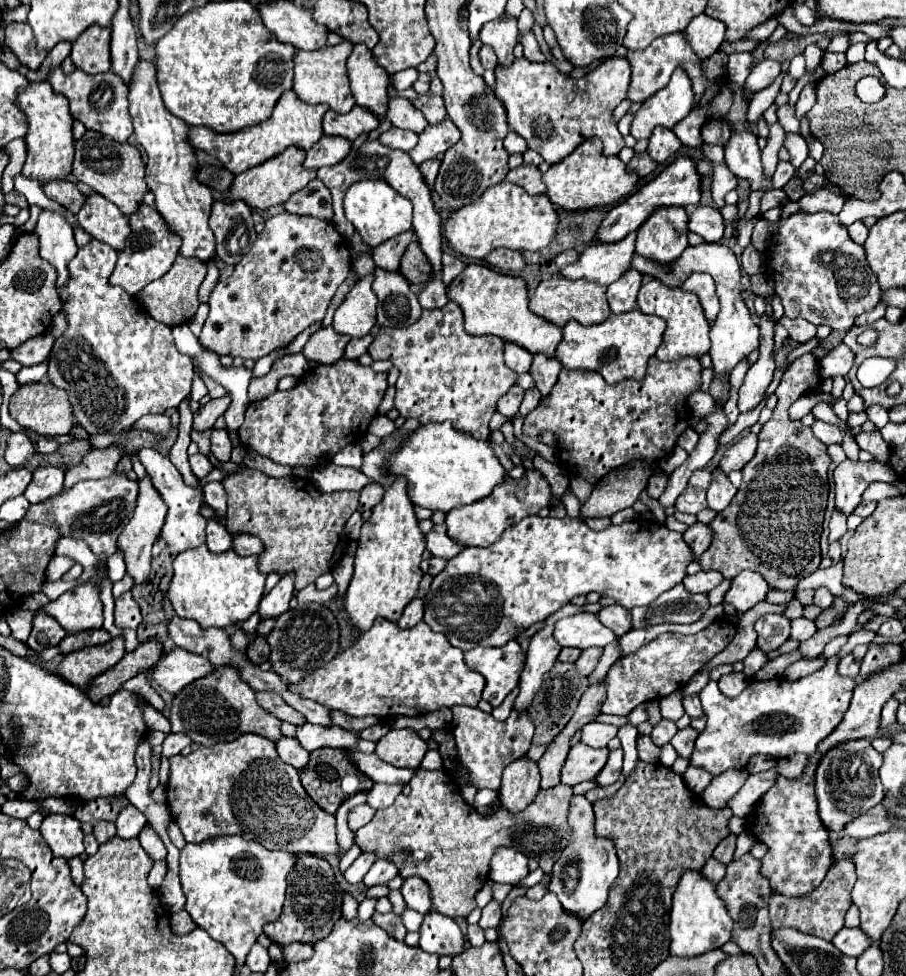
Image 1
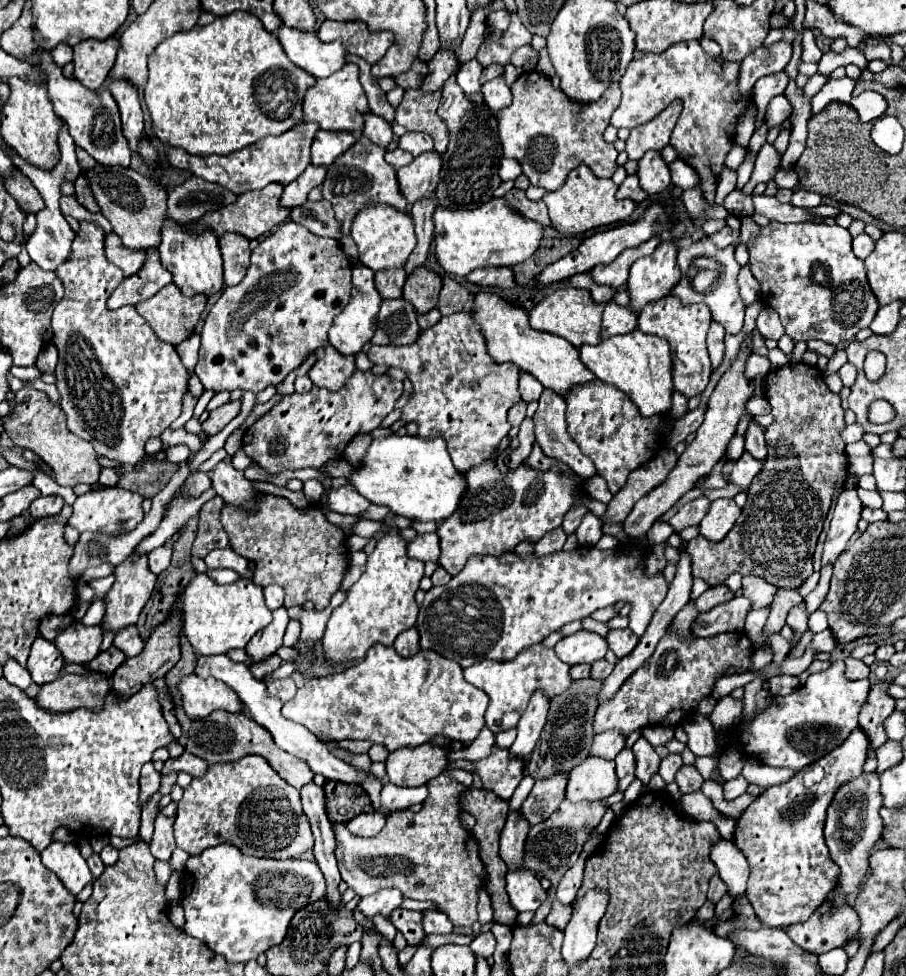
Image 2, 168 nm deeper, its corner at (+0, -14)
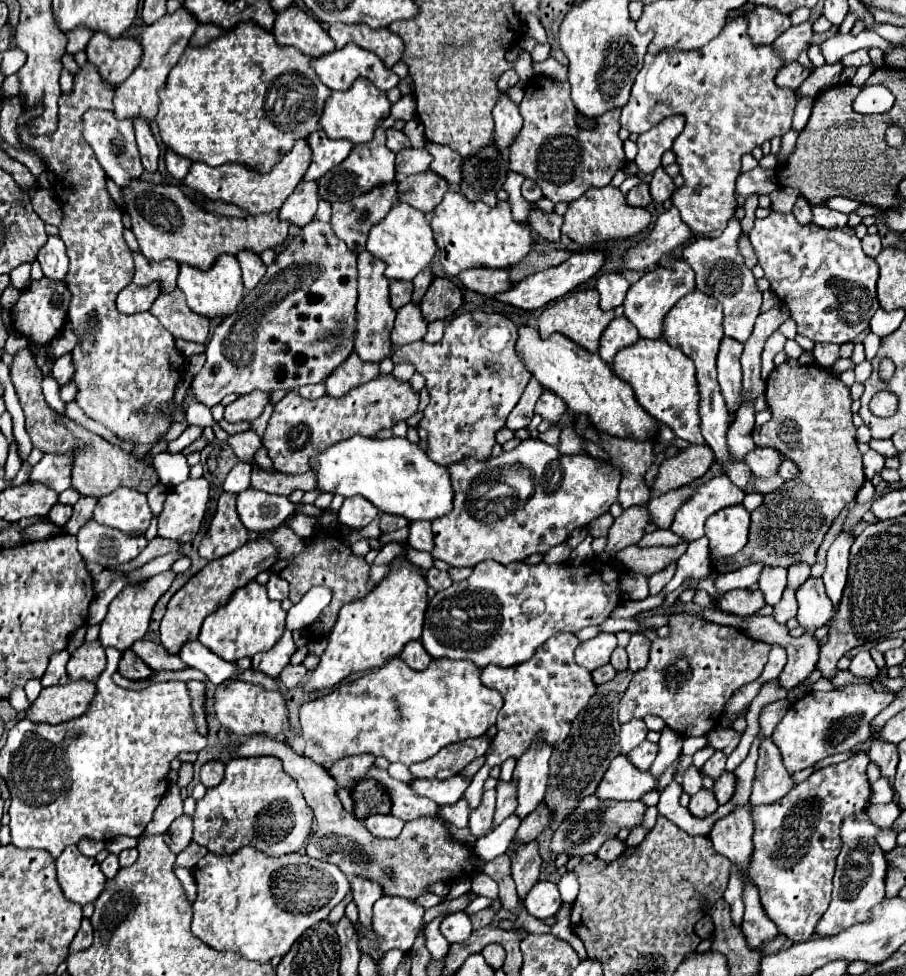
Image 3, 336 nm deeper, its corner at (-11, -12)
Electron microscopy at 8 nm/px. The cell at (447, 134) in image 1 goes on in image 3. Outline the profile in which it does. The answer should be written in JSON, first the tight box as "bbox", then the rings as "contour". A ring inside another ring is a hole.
{"bbox":[398,172,448,212],"contour":[[[434,172],[406,176],[398,182],[398,202],[410,204],[422,212],[432,212],[448,188],[448,182]]]}

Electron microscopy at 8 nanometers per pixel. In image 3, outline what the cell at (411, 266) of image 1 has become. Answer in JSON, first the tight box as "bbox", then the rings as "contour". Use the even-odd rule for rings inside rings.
{"bbox":[420,278,462,322],"contour":[[[436,278],[428,292],[424,294],[420,302],[420,310],[426,322],[432,320],[448,320],[456,314],[456,310],[462,304],[460,290],[446,278]]]}

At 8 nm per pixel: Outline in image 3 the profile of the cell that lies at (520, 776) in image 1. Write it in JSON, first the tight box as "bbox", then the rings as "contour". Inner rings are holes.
{"bbox":[508,842,542,904],"contour":[[[538,842],[522,844],[514,852],[508,854],[512,860],[512,878],[518,888],[518,900],[524,904],[526,894],[536,884],[542,868],[542,858],[538,854]]]}

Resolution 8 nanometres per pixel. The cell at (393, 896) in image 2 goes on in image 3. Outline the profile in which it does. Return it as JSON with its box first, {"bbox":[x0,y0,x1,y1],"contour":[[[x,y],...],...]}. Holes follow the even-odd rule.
{"bbox":[358,896,424,960],"contour":[[[382,896],[380,900],[376,900],[374,908],[372,908],[372,932],[376,934],[378,938],[378,946],[374,946],[368,938],[366,938],[366,932],[362,930],[362,938],[358,940],[358,948],[360,952],[368,954],[372,960],[384,956],[388,950],[392,948],[398,948],[402,950],[404,954],[410,952],[414,940],[420,936],[422,932],[422,926],[424,926],[424,908],[414,904],[412,900],[408,898],[400,898],[400,896]]]}

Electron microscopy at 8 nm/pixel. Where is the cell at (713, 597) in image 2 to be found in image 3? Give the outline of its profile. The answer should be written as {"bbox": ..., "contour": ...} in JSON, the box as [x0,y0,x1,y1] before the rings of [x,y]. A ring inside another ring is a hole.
{"bbox":[716,590,766,616],"contour":[[[730,590],[722,596],[722,600],[718,600],[716,606],[722,612],[730,612],[730,614],[738,614],[738,616],[752,616],[764,604],[766,604],[764,594],[760,590],[756,590],[756,592],[752,592],[752,590]]]}

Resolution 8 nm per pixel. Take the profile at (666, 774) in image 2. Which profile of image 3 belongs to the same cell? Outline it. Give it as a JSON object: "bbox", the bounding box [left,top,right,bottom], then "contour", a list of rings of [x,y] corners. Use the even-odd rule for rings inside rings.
{"bbox":[682,766,702,796],"contour":[[[690,766],[690,768],[686,770],[686,774],[684,774],[684,782],[682,782],[682,788],[684,788],[684,792],[686,792],[688,796],[696,794],[696,790],[702,790],[702,776],[700,776],[698,768]]]}

